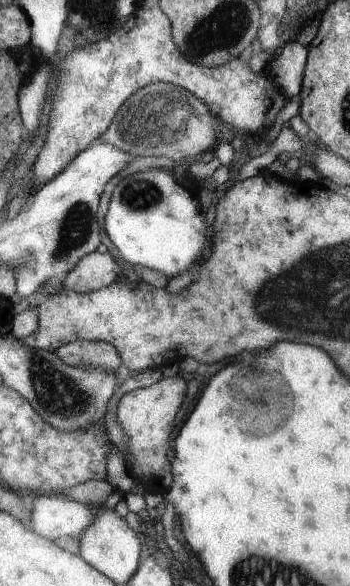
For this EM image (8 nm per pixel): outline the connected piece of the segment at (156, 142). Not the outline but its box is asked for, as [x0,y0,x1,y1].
[96,82,218,162]

